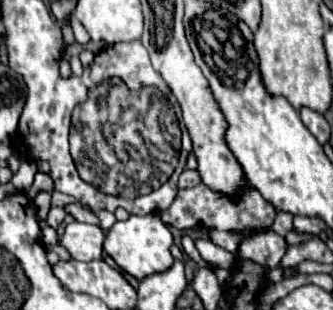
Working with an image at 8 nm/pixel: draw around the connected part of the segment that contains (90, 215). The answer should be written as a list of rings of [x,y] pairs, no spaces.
[[[78,202],[64,206],[64,210],[66,210],[68,214],[72,214],[72,216],[74,216],[78,222],[90,222],[90,224],[98,224],[96,214],[94,214],[94,212],[90,212],[88,208],[84,208],[84,206],[82,206],[82,204],[78,204]]]

